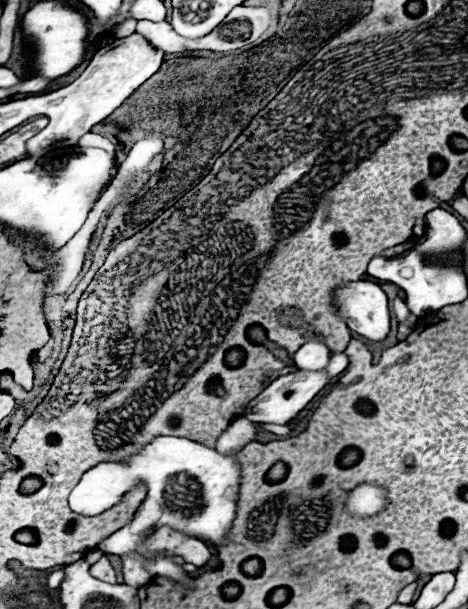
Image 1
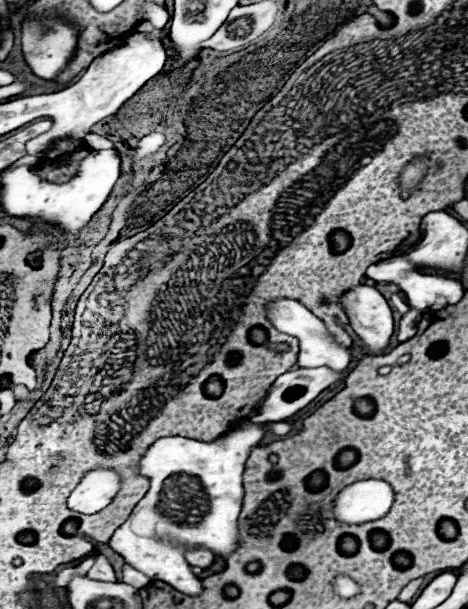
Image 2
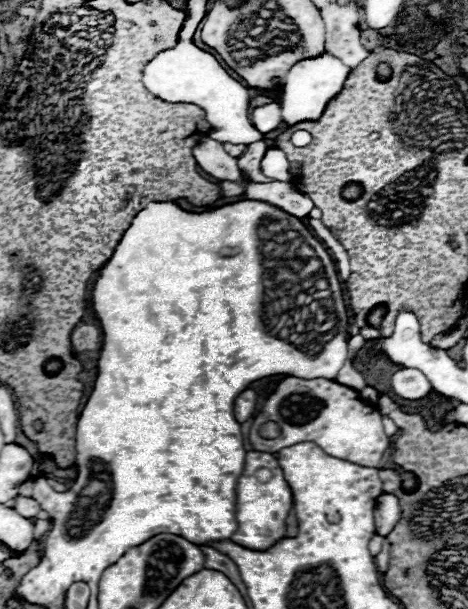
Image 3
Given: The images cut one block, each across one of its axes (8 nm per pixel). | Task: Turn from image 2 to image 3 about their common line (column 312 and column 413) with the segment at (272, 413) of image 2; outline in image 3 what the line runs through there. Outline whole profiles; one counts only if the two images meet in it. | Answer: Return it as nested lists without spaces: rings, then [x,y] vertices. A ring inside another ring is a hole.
[[[402,368],[392,376],[392,390],[402,398],[418,400],[424,398],[432,386],[422,372],[414,372],[414,368]]]

